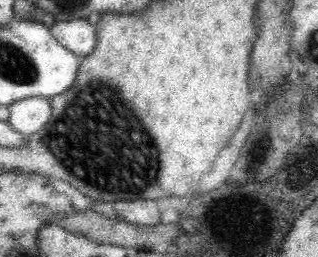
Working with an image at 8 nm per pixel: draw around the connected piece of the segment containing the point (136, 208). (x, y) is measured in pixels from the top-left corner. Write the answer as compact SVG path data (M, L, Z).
M156 200L117 201L114 209L119 217L138 226L155 226L162 222L162 211Z

